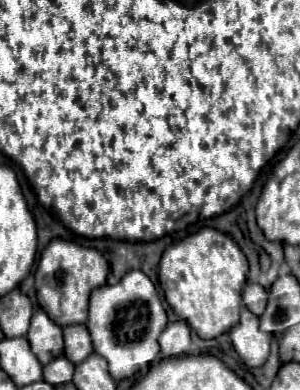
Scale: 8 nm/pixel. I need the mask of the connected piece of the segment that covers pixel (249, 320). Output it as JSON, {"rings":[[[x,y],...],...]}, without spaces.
{"rings":[[[241,307],[239,323],[229,331],[237,355],[247,367],[261,367],[269,357],[271,337],[259,329],[259,317]]]}

